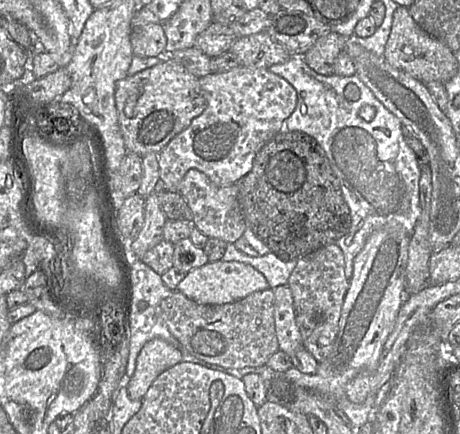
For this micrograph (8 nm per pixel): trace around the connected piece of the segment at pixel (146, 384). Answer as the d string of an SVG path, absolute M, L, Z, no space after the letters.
M160 338L144 344L136 359L136 368L127 385L131 400L142 400L153 381L166 369L180 363L179 349Z

